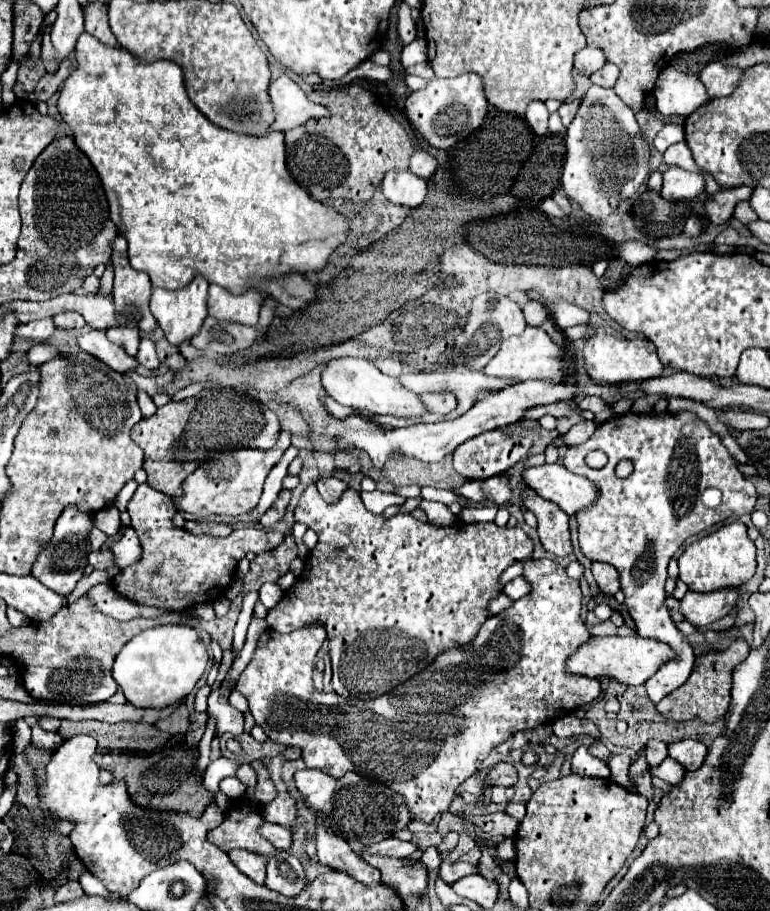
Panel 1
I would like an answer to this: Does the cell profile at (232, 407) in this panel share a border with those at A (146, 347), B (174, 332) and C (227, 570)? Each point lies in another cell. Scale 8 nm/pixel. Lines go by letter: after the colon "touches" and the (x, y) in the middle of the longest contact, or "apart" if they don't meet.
A: apart
B: apart
C: touches (159, 490)

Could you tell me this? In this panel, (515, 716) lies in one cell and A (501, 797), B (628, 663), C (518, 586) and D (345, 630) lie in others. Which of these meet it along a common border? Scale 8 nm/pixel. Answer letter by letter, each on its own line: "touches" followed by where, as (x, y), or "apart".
A: apart
B: touches (572, 655)
C: touches (528, 591)
D: touches (415, 672)

